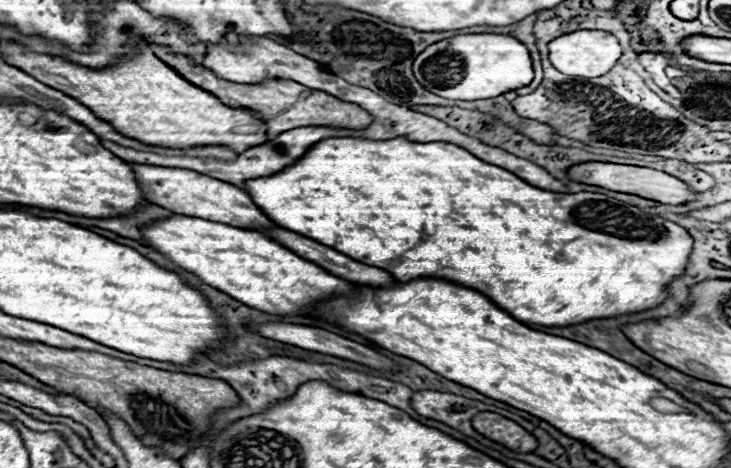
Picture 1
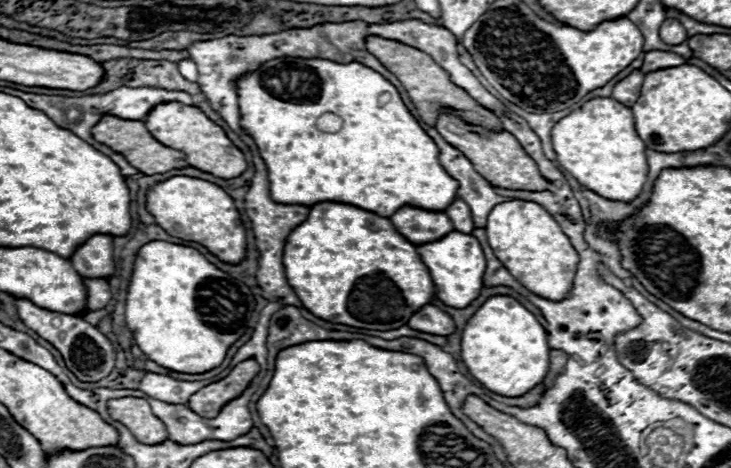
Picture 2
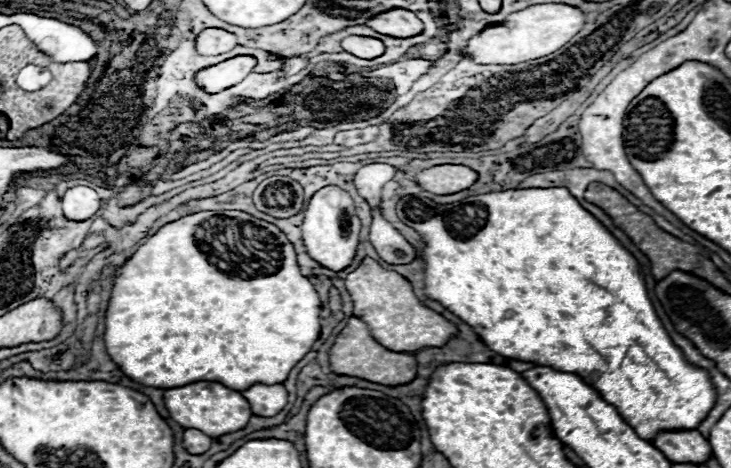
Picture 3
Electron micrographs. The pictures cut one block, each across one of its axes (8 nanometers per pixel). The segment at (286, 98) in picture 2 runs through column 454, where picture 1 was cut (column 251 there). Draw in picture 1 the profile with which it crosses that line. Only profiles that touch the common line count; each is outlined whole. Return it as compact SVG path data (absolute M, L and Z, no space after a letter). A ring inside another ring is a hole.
M328 138L314 144L294 166L274 174L272 178L256 178L246 184L246 192L254 200L258 208L262 208L278 226L286 230L294 230L298 234L306 234L306 238L318 238L318 242L326 242L326 246L334 246L334 250L342 250L342 254L350 254L350 258L358 258L358 262L366 262L368 266L378 266L388 270L398 282L412 282L416 278L442 278L456 282L458 286L472 288L486 298L490 298L498 308L510 312L510 316L526 326L570 326L588 320L616 318L624 314L636 314L644 310L652 310L660 306L668 298L668 284L684 274L688 266L688 258L694 246L694 238L678 224L662 218L650 216L638 206L620 202L606 194L596 192L576 192L576 194L560 194L552 190L536 188L512 172L498 168L494 164L482 162L474 154L456 144L446 142L410 142L406 138L392 140L362 140L362 138Z

